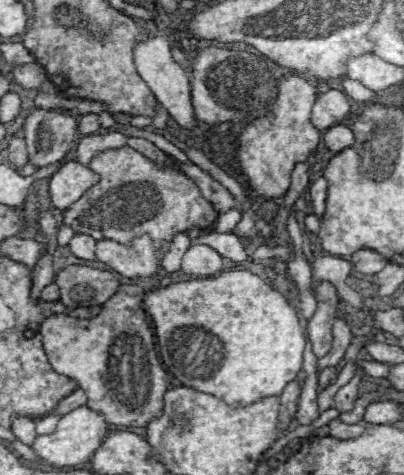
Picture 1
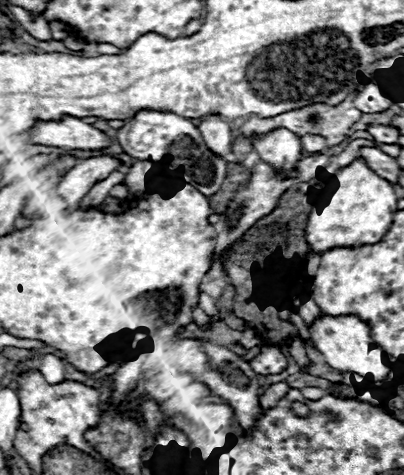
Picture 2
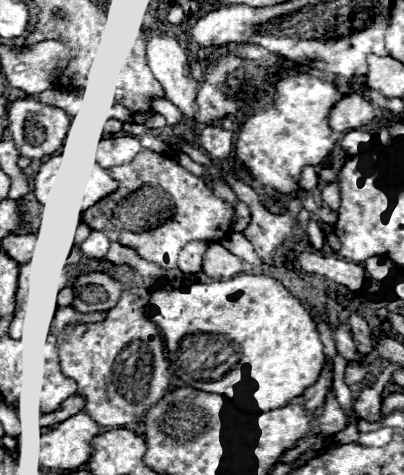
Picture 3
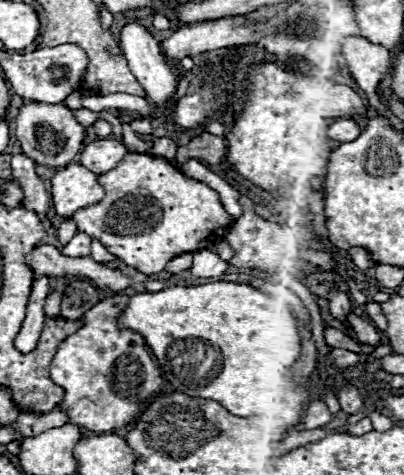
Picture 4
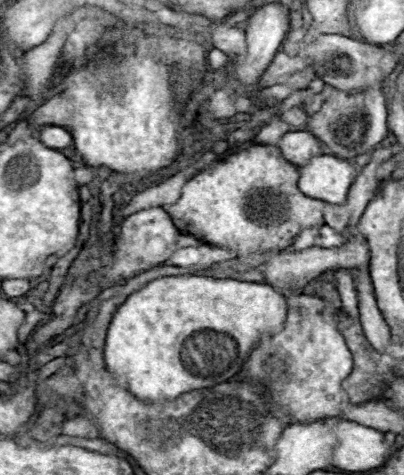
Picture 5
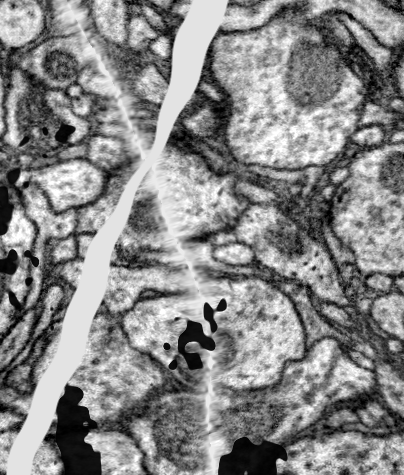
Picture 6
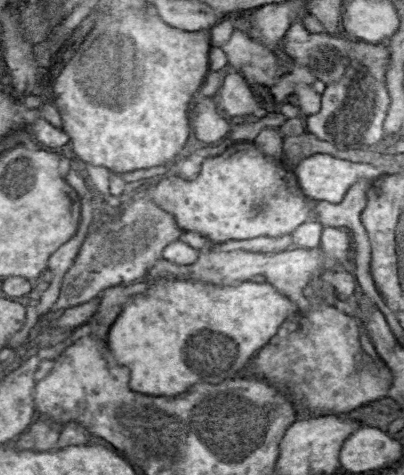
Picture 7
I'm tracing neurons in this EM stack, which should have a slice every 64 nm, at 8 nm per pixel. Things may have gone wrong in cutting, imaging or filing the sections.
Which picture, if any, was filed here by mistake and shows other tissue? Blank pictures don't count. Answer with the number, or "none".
2

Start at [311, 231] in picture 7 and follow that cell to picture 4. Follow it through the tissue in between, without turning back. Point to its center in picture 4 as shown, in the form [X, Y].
[98, 251]

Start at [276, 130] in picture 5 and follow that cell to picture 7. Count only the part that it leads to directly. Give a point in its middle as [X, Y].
[269, 142]

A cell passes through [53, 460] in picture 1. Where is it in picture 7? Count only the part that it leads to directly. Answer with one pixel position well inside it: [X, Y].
[369, 450]

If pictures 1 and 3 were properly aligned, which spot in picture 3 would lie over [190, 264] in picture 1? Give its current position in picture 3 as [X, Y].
[206, 268]

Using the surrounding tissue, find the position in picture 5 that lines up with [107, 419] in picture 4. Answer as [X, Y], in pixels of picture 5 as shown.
[295, 411]

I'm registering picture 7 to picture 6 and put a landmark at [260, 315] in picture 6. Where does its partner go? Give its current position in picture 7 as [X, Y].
[160, 317]

